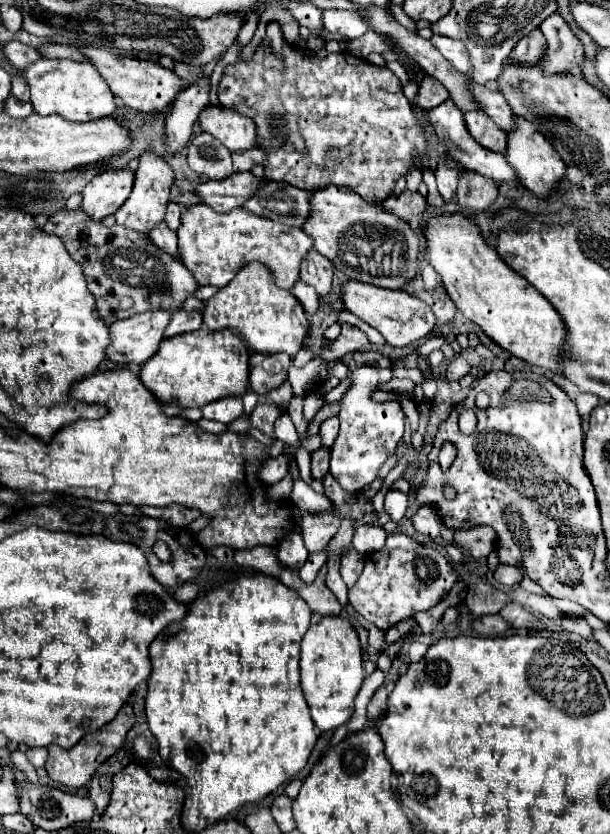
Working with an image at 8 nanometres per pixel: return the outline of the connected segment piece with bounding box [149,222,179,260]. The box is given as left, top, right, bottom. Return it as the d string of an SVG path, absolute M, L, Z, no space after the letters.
M165 222L159 224L157 228L153 228L149 232L149 238L153 240L155 246L159 246L161 250L165 250L165 254L169 254L171 258L177 258L179 260L179 246L177 246L177 234L171 232Z

